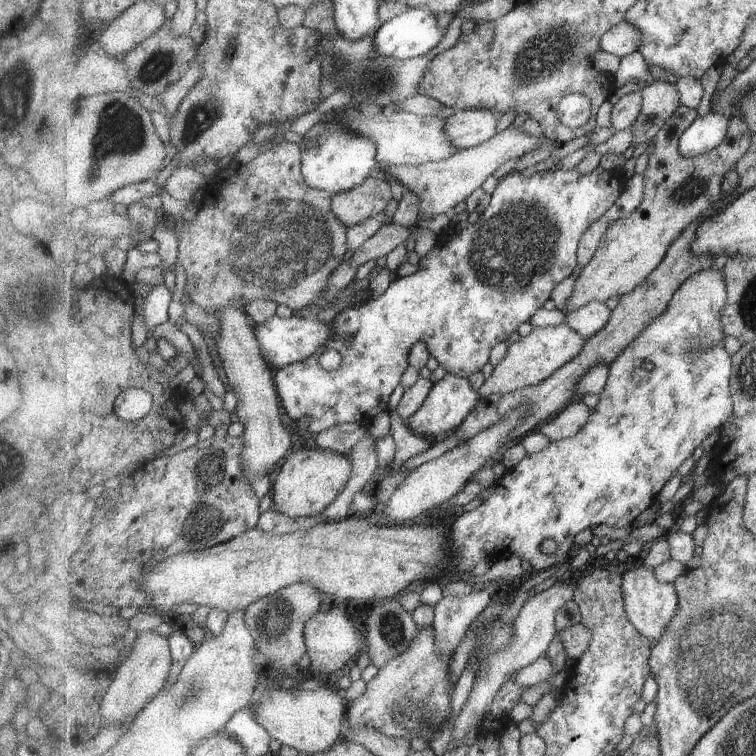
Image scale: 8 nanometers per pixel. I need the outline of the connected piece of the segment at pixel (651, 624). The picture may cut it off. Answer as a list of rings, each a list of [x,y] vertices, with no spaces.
[[[642,564],[623,574],[622,589],[629,620],[653,642],[659,641],[679,610],[679,595],[675,584],[663,583],[656,576],[653,567]]]

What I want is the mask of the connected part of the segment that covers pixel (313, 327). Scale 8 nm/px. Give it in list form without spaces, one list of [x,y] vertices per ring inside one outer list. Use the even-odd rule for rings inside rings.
[[[273,316],[269,322],[265,324],[254,325],[255,334],[265,360],[276,369],[291,366],[296,362],[305,362],[307,358],[311,358],[323,346],[331,340],[331,326],[332,321],[318,320],[315,316],[299,317],[294,316],[290,318],[281,318],[281,316]]]

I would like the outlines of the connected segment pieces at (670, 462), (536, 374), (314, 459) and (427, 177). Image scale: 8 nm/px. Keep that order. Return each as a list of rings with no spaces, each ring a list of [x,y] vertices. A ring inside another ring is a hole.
[[[709,268],[703,272],[697,272],[690,276],[686,282],[681,284],[681,288],[674,294],[671,299],[670,306],[657,319],[653,320],[645,328],[645,331],[618,356],[615,362],[610,364],[610,378],[608,379],[605,390],[599,395],[598,404],[591,410],[589,422],[581,428],[579,434],[560,441],[551,441],[545,448],[537,453],[526,455],[519,463],[510,469],[506,469],[505,474],[498,479],[491,488],[490,496],[483,501],[475,510],[461,513],[452,524],[451,542],[451,563],[452,573],[470,573],[483,558],[489,558],[492,562],[501,558],[509,558],[509,556],[518,556],[520,559],[528,560],[532,566],[533,573],[542,572],[561,564],[565,558],[569,558],[569,552],[575,544],[575,536],[587,528],[592,529],[595,526],[606,524],[613,528],[621,528],[627,525],[633,525],[633,522],[639,518],[648,508],[656,503],[659,492],[663,490],[663,486],[673,478],[677,473],[677,468],[691,457],[693,452],[703,444],[703,440],[713,434],[715,430],[719,430],[723,424],[730,420],[734,415],[734,397],[731,394],[731,383],[734,376],[734,368],[732,356],[725,350],[724,340],[727,336],[723,326],[723,308],[726,307],[728,297],[727,280],[722,269]],[[549,538],[555,539],[559,544],[559,550],[553,556],[547,556],[541,552],[541,544]]]
[[[566,322],[554,327],[534,327],[533,332],[521,337],[508,347],[506,357],[494,366],[490,377],[479,390],[482,397],[507,394],[530,386],[537,386],[551,378],[562,366],[579,356],[587,339]]]
[[[319,447],[296,450],[286,459],[274,480],[272,508],[291,518],[319,516],[345,490],[352,472],[349,455]]]
[[[517,126],[507,127],[500,131],[491,140],[483,142],[470,149],[461,149],[455,156],[449,156],[441,162],[426,162],[421,166],[393,166],[389,165],[384,171],[375,171],[375,177],[383,177],[390,182],[397,181],[404,184],[408,190],[413,190],[421,198],[421,218],[423,216],[437,216],[447,213],[450,208],[457,206],[459,202],[465,202],[475,190],[486,183],[487,178],[498,172],[499,166],[507,160],[519,160],[521,156],[539,148],[542,140],[536,135],[523,132]]]

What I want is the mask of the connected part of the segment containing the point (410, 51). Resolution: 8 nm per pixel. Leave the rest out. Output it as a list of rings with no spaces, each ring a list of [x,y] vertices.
[[[408,8],[403,14],[382,23],[375,33],[375,54],[381,58],[412,59],[439,49],[439,44],[447,38],[443,34],[435,12],[429,8]]]

